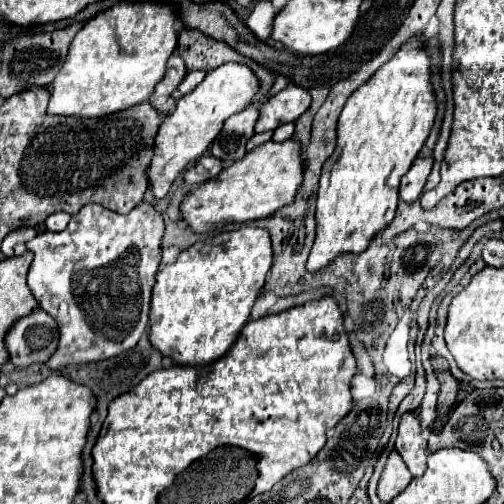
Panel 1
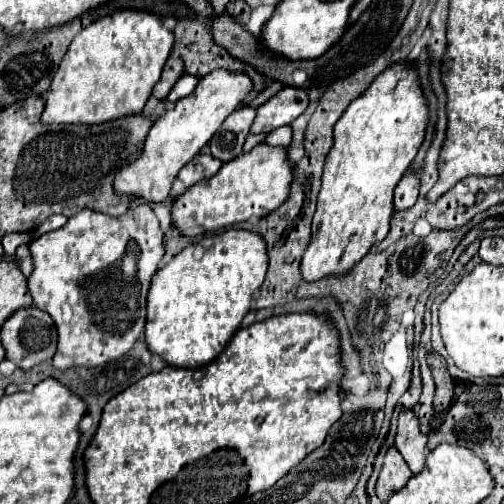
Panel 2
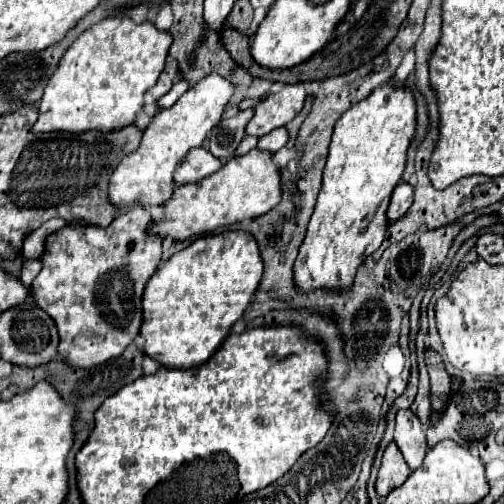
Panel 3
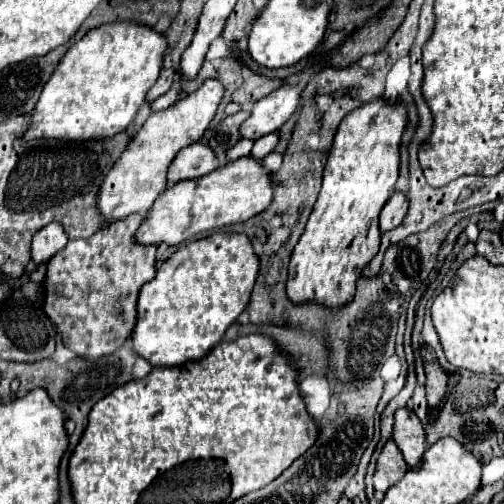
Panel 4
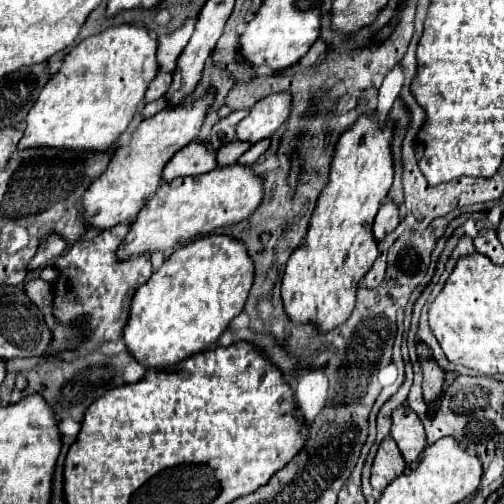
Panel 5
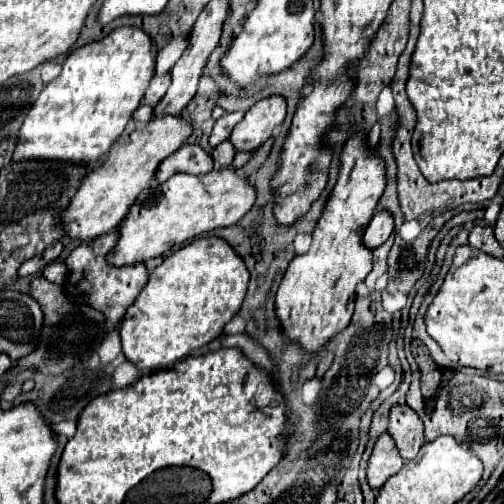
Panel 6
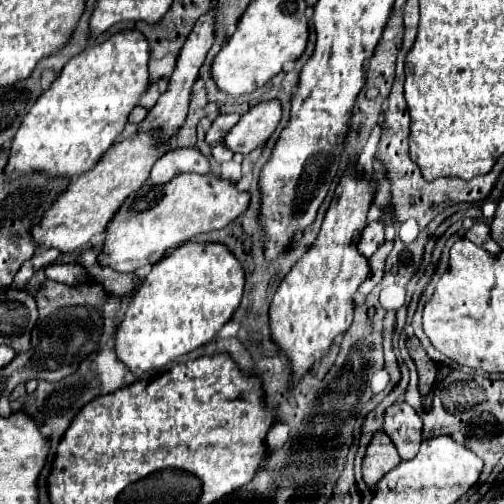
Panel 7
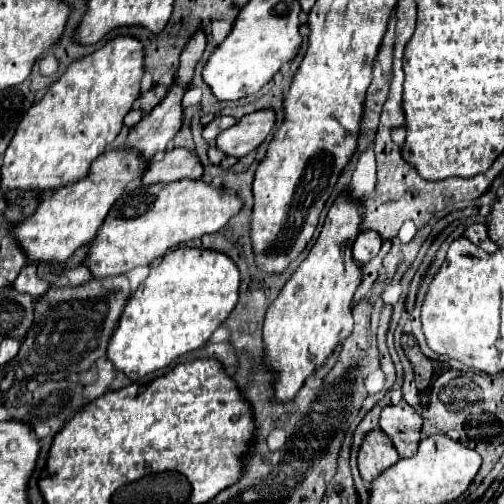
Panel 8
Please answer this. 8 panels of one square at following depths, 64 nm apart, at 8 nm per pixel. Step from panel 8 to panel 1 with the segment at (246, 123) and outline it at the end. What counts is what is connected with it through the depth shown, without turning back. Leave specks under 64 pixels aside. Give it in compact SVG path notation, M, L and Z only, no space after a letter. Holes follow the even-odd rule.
M298 84L286 86L282 92L274 94L262 106L260 118L256 122L256 132L276 130L278 126L282 126L286 122L294 122L308 110L310 102L312 102L312 98L310 98L308 90L300 88Z

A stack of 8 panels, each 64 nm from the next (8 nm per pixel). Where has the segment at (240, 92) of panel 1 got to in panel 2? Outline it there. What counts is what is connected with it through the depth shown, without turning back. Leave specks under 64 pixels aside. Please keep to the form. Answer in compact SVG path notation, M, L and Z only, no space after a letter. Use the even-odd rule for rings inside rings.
M216 70L208 76L200 78L196 90L180 98L174 108L168 108L164 116L160 116L152 130L148 132L144 154L134 164L120 168L114 180L114 188L118 194L128 194L140 198L140 202L164 202L170 194L172 182L178 176L178 172L200 154L200 150L210 142L210 138L218 132L220 124L230 116L234 110L238 110L246 96L252 92L252 80L246 72L240 70Z

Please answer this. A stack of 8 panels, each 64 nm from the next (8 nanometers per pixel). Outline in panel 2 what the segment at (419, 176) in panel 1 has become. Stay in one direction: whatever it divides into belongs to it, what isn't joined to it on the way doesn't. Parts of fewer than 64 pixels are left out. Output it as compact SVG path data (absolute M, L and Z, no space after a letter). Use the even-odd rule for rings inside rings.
M406 172L404 180L400 180L400 184L396 186L394 192L394 208L396 210L404 210L410 208L412 204L416 204L418 200L418 192L420 192L420 178L416 172Z

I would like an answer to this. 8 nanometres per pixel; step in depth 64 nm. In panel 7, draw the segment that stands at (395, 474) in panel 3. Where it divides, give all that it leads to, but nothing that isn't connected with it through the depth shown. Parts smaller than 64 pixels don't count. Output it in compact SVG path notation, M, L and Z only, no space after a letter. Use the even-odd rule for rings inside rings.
M378 432L366 452L364 464L362 464L362 474L364 474L364 482L374 488L376 480L380 480L380 476L388 474L392 468L396 468L396 464L400 464L402 458L396 452L396 446L392 444L390 436L386 432Z

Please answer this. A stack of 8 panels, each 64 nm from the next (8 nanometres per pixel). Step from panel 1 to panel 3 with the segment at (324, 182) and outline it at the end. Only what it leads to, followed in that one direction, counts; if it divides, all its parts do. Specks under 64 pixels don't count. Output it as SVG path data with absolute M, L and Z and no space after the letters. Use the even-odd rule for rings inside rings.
M392 80L384 84L384 88L376 88L368 100L360 100L350 110L342 114L342 118L334 126L334 136L324 168L322 190L316 200L316 208L312 220L308 224L306 238L300 246L296 264L294 264L294 282L300 290L308 292L312 288L348 288L354 280L354 274L364 260L378 250L388 230L388 204L392 198L392 190L402 180L402 172L406 168L408 148L416 136L416 98L410 88L398 86Z

